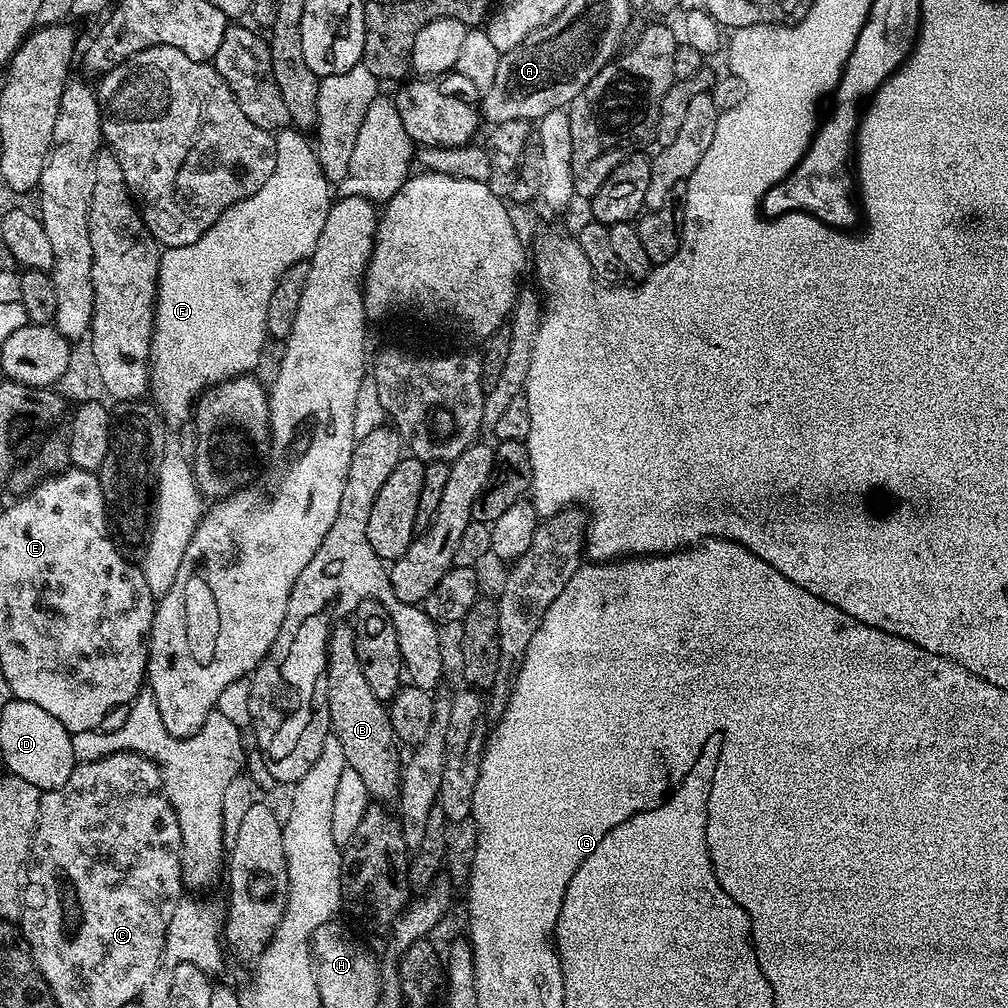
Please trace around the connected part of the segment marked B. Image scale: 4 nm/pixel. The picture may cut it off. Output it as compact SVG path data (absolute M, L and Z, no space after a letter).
M338 624L333 627L328 637L326 674L330 732L338 738L346 754L348 767L362 774L362 782L366 782L366 790L373 801L395 801L400 794L402 752L400 756L401 749L394 734L394 726L390 726L385 701L376 697L365 672L361 670L361 662L354 650L351 625Z

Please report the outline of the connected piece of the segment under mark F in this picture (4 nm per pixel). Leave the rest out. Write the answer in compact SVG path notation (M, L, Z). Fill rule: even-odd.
M277 139L276 169L262 190L229 206L198 242L161 251L152 349L148 358L150 396L169 429L180 428L193 419L194 402L200 399L205 388L251 373L256 370L252 368L259 366L264 340L269 339L266 306L270 306L270 294L274 294L280 275L290 266L307 261L318 246L322 226L326 226L326 214L334 203L331 191L311 139L301 144Z

